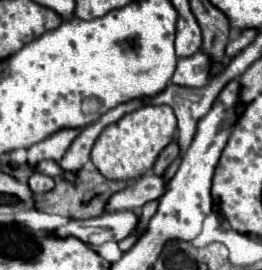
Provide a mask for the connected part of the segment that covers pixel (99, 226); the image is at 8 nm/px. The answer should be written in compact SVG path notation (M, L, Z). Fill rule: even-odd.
M133 210L103 212L99 218L71 220L67 226L57 228L55 234L61 238L79 238L87 246L101 246L103 242L121 242L123 238L127 238L135 230L137 220L139 216Z

